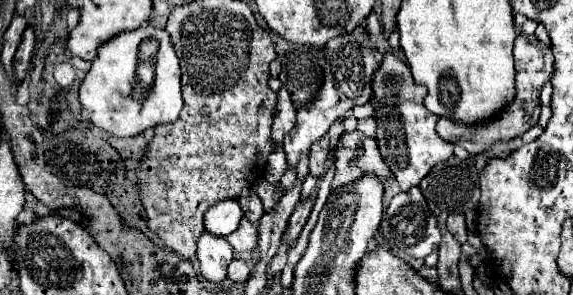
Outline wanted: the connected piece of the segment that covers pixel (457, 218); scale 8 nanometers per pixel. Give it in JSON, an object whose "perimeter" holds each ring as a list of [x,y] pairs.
{"perimeter":[[[449,214],[447,230],[457,238],[459,244],[467,242],[467,228],[465,228],[465,216],[463,214]]]}

